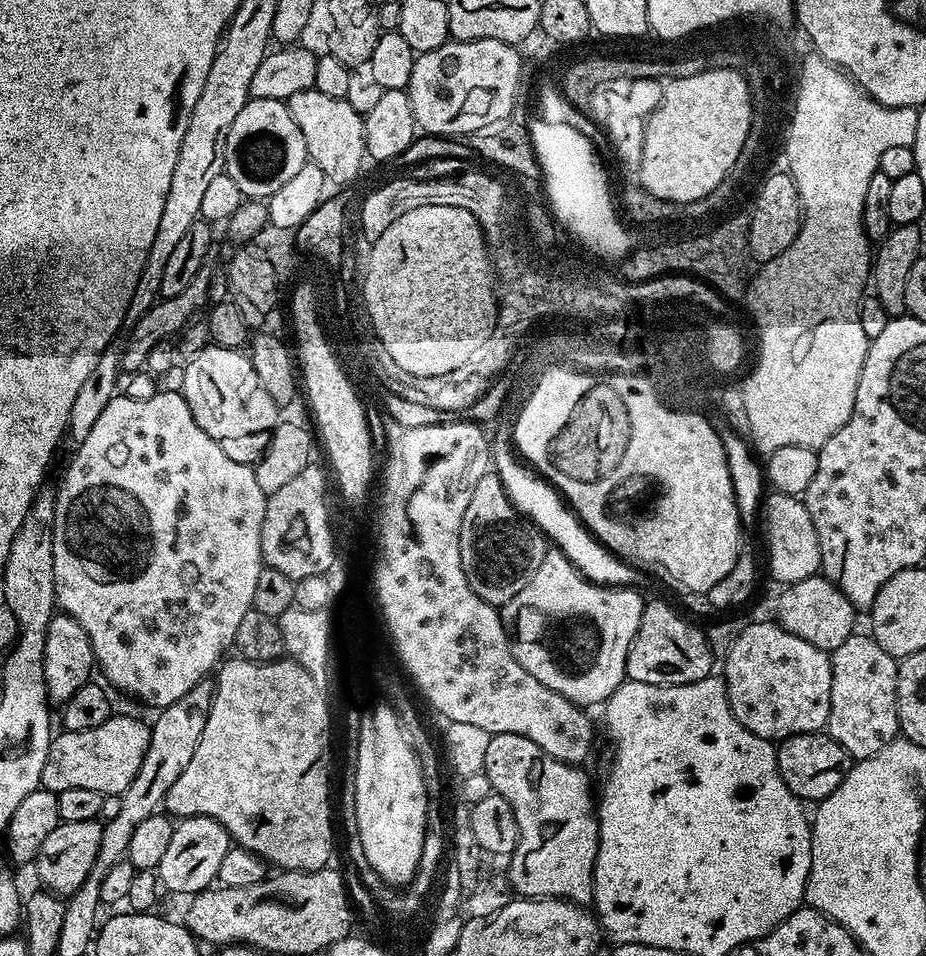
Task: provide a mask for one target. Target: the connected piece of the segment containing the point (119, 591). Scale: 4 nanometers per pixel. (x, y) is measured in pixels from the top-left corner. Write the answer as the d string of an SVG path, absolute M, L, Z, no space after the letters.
M157 390L154 398L137 400L127 394L117 394L102 410L102 414L98 414L98 422L94 422L90 434L86 434L81 444L75 445L76 453L64 472L64 481L58 484L54 514L54 590L59 611L63 615L73 616L82 630L86 630L95 663L99 671L100 668L104 671L103 679L113 689L116 687L120 692L137 696L142 703L149 704L152 710L170 706L170 702L178 702L186 690L205 679L225 659L224 651L235 645L238 625L253 608L258 574L266 567L262 554L262 522L266 518L268 496L262 486L258 486L255 467L251 463L243 464L235 460L224 448L227 447L221 441L210 438L210 434L206 434L206 430L194 422L194 414L190 414L190 406L183 391Z

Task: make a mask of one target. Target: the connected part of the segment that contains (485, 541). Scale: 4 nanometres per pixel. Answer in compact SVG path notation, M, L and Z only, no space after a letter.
M494 470L482 474L470 498L470 506L466 506L466 518L462 518L460 531L462 570L474 594L488 604L509 604L528 585L530 578L534 578L549 551L544 531L512 503L500 475Z

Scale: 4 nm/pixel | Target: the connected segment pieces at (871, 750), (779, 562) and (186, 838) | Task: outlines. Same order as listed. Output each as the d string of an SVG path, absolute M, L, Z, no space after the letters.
M853 634L830 653L830 718L826 729L853 758L878 754L882 746L897 739L900 719L896 716L897 661L871 635Z
M769 491L762 504L763 522L768 531L768 568L780 586L802 582L802 578L810 578L821 571L818 534L801 497Z
M186 816L173 827L170 846L162 854L158 869L158 884L168 892L181 892L184 898L213 887L218 866L226 858L230 847L228 831L209 816Z

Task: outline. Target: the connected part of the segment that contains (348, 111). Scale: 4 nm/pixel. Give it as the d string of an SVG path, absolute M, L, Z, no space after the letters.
M316 87L290 94L286 101L290 118L298 122L298 130L302 130L302 138L306 138L309 161L318 165L329 181L354 179L360 172L360 163L366 160L364 116L356 113L350 101L320 93Z

